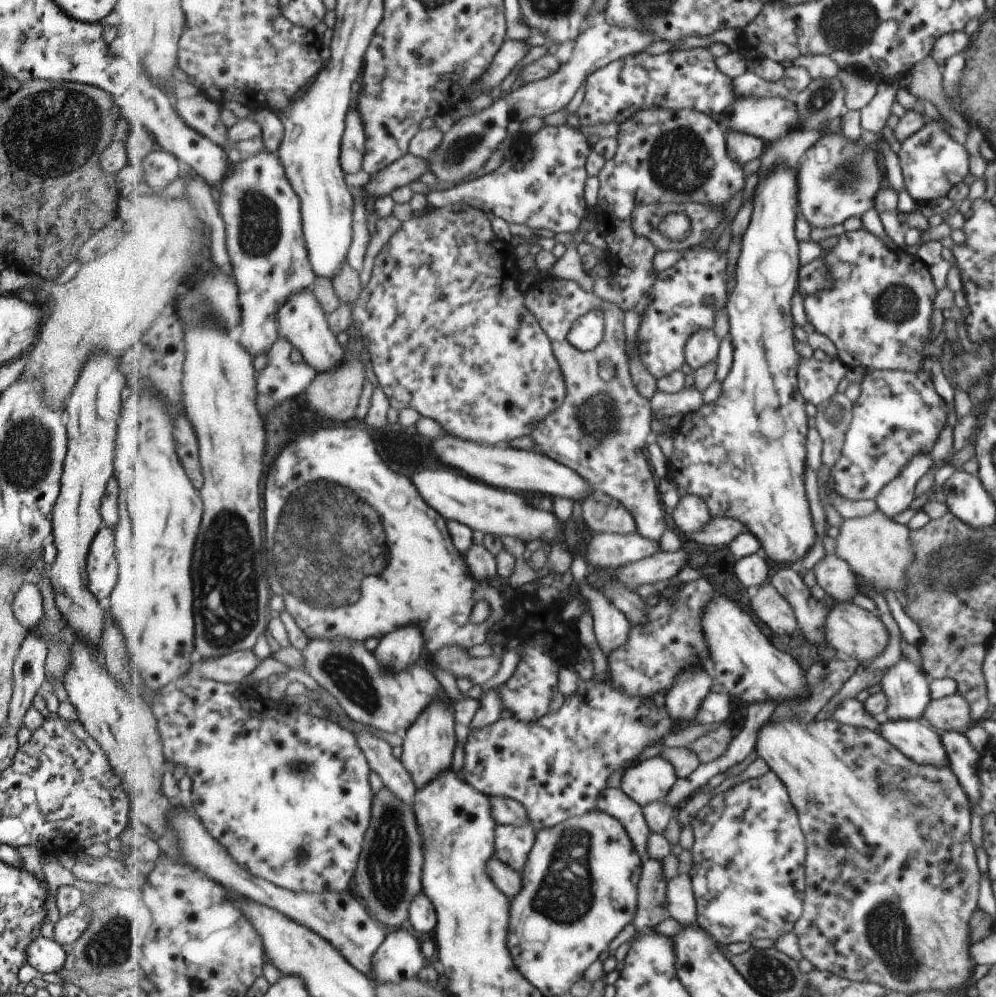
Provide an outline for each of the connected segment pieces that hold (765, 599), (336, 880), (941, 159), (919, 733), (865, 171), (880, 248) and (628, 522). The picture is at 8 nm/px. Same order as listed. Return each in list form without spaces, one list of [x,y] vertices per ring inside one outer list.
[[[772,583],[761,585],[751,600],[753,614],[777,634],[795,632],[795,611],[790,603]]]
[[[188,675],[181,677],[174,683],[168,684],[159,690],[153,698],[153,710],[158,717],[158,727],[162,736],[167,766],[182,764],[186,768],[186,775],[192,779],[192,802],[197,816],[204,822],[208,831],[228,850],[230,855],[242,866],[246,867],[252,875],[268,880],[278,887],[295,892],[311,891],[347,891],[356,876],[358,862],[363,852],[364,840],[370,827],[373,815],[373,788],[369,784],[370,761],[366,753],[359,746],[355,732],[346,729],[339,723],[327,718],[319,717],[312,712],[301,713],[297,710],[291,712],[291,705],[285,706],[285,730],[283,720],[279,724],[277,714],[271,716],[269,708],[263,700],[255,698],[257,692],[241,683],[222,683],[205,677],[192,678]]]
[[[943,118],[927,119],[915,134],[901,142],[901,152],[896,154],[901,167],[904,190],[918,205],[947,197],[949,189],[967,176],[967,151],[947,133],[949,126]]]
[[[883,719],[877,732],[903,756],[920,765],[935,768],[947,765],[945,746],[939,733],[925,722]]]
[[[825,133],[819,137],[805,151],[805,160],[795,168],[797,172],[797,203],[801,216],[810,224],[811,228],[827,228],[842,224],[849,217],[860,218],[861,214],[869,209],[874,200],[879,181],[886,179],[884,173],[879,172],[875,166],[875,152],[871,146],[864,145],[861,141],[852,143],[840,133]]]
[[[863,227],[856,231],[843,231],[837,240],[837,244],[829,250],[823,251],[822,259],[828,268],[828,277],[832,280],[831,289],[822,289],[812,295],[807,295],[802,298],[806,321],[813,325],[815,331],[823,336],[826,336],[836,348],[836,356],[843,361],[849,369],[861,367],[865,372],[875,370],[906,370],[909,372],[917,371],[925,368],[925,352],[923,352],[923,342],[929,336],[929,316],[931,316],[931,300],[935,298],[935,287],[932,283],[932,278],[929,278],[929,271],[915,255],[909,256],[905,254],[903,249],[896,248],[891,250],[878,240],[875,236],[867,232]]]
[[[601,491],[593,492],[589,499],[584,500],[582,516],[591,534],[629,534],[638,530],[635,517],[631,514],[631,511],[623,503],[612,501],[611,495]]]

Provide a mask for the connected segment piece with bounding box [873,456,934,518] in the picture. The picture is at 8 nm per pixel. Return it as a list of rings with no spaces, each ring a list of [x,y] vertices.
[[[914,456],[908,460],[902,471],[873,499],[877,510],[893,518],[895,514],[909,508],[911,500],[915,497],[914,488],[917,480],[930,469],[933,463],[933,459],[929,456]]]

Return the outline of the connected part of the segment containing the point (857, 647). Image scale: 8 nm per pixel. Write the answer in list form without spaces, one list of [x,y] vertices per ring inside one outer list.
[[[834,602],[831,605],[824,624],[824,640],[836,650],[838,655],[860,663],[870,662],[883,652],[883,648],[887,646],[887,638],[887,629],[875,611],[867,611],[852,602]]]

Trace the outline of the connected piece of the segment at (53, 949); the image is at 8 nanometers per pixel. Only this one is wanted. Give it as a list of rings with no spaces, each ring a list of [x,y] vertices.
[[[41,935],[33,939],[26,948],[26,963],[37,972],[59,972],[65,962],[65,952],[54,940]]]

